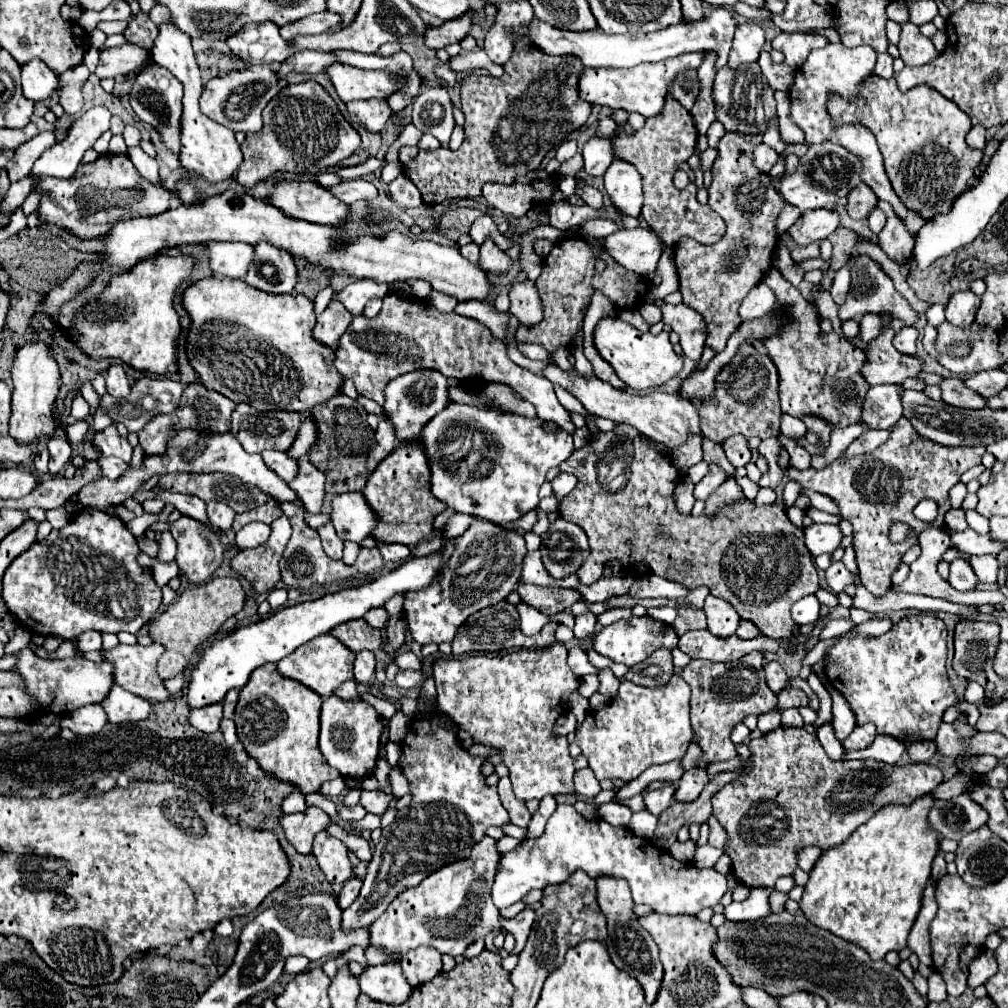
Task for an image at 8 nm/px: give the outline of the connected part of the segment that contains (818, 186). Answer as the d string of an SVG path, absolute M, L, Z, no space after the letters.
M811 144L807 154L801 158L801 166L795 174L781 178L781 194L785 202L797 206L801 212L815 208L835 208L841 198L847 196L861 182L863 162L853 152L837 144Z

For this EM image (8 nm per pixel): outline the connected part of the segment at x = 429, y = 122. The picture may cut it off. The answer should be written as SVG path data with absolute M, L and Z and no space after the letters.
M431 86L413 100L411 124L421 132L431 132L441 144L449 144L455 128L453 102L447 86Z

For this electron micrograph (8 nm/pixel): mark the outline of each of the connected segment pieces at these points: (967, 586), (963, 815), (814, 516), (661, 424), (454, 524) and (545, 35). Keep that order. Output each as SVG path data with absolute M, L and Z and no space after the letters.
M953 560L951 574L947 580L955 590L975 590L975 586L979 584L977 574L973 572L973 568L967 560Z
M969 794L955 796L951 800L937 800L929 812L929 822L941 832L943 838L961 840L963 836L983 828L989 820L987 810L977 804Z
M809 506L807 508L807 516L813 520L813 522L829 522L829 524L839 524L839 518L837 516L833 516L833 514L827 514L827 512L821 512L821 510L817 510L817 508L813 508L813 506Z
M549 364L545 368L545 378L553 384L563 386L567 392L571 392L589 412L593 412L601 418L621 422L621 424L629 424L629 426L637 428L641 434L649 436L651 440L663 442L673 450L679 448L693 434L703 436L701 422L699 422L699 412L697 412L695 404L691 404L689 400L679 400L679 396L675 396L675 394L663 394L663 392L651 392L651 394L645 394L645 396L629 394L629 392L617 390L611 384L607 384L603 380L597 380L597 378L585 380L577 372L567 374L567 372L559 370L555 364Z
M455 514L443 528L445 536L461 536L473 522L479 522L481 518L471 516L471 514Z
M713 8L709 16L697 20L697 22L683 22L683 24L673 24L663 30L643 34L643 36L627 36L627 34L605 34L599 30L591 32L571 32L571 30L559 30L553 28L547 22L541 20L531 20L523 28L517 30L517 36L529 36L529 40L543 48L547 54L571 54L579 56L585 64L585 68L631 68L641 62L659 62L667 60L685 52L699 52L699 50L715 50L717 52L717 64L715 68L721 68L729 60L729 50L733 42L733 34L737 30L737 20L733 8Z

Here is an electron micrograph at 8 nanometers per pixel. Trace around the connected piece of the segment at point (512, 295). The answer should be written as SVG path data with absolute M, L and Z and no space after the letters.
M533 280L513 284L509 288L509 300L511 300L509 312L515 314L521 320L521 324L533 326L541 320L541 300Z

